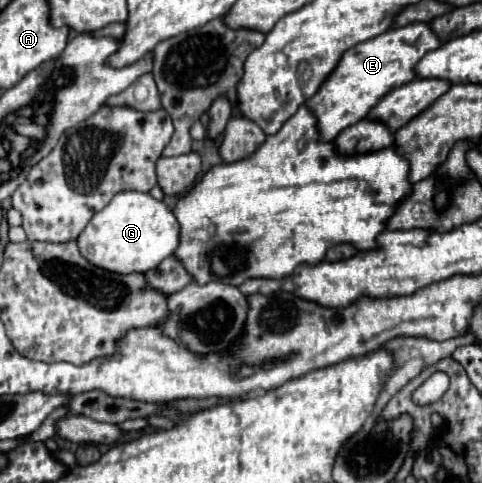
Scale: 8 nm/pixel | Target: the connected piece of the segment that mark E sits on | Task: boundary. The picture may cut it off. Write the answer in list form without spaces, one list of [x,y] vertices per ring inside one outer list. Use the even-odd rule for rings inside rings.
[[[410,23],[404,27],[394,27],[392,31],[386,31],[384,35],[378,35],[376,39],[358,43],[356,47],[352,47],[352,51],[348,51],[348,55],[344,55],[344,59],[340,59],[340,67],[336,67],[336,71],[332,71],[332,75],[322,83],[320,91],[316,91],[316,95],[312,99],[308,99],[308,107],[312,107],[312,111],[316,111],[316,119],[320,119],[320,139],[336,139],[336,135],[344,129],[350,127],[352,123],[358,123],[360,119],[366,119],[366,115],[382,101],[382,97],[386,97],[394,87],[400,87],[404,83],[410,83],[414,79],[418,79],[416,73],[416,65],[418,61],[442,47],[444,41],[438,39],[438,35],[432,31],[432,27],[428,23]]]

